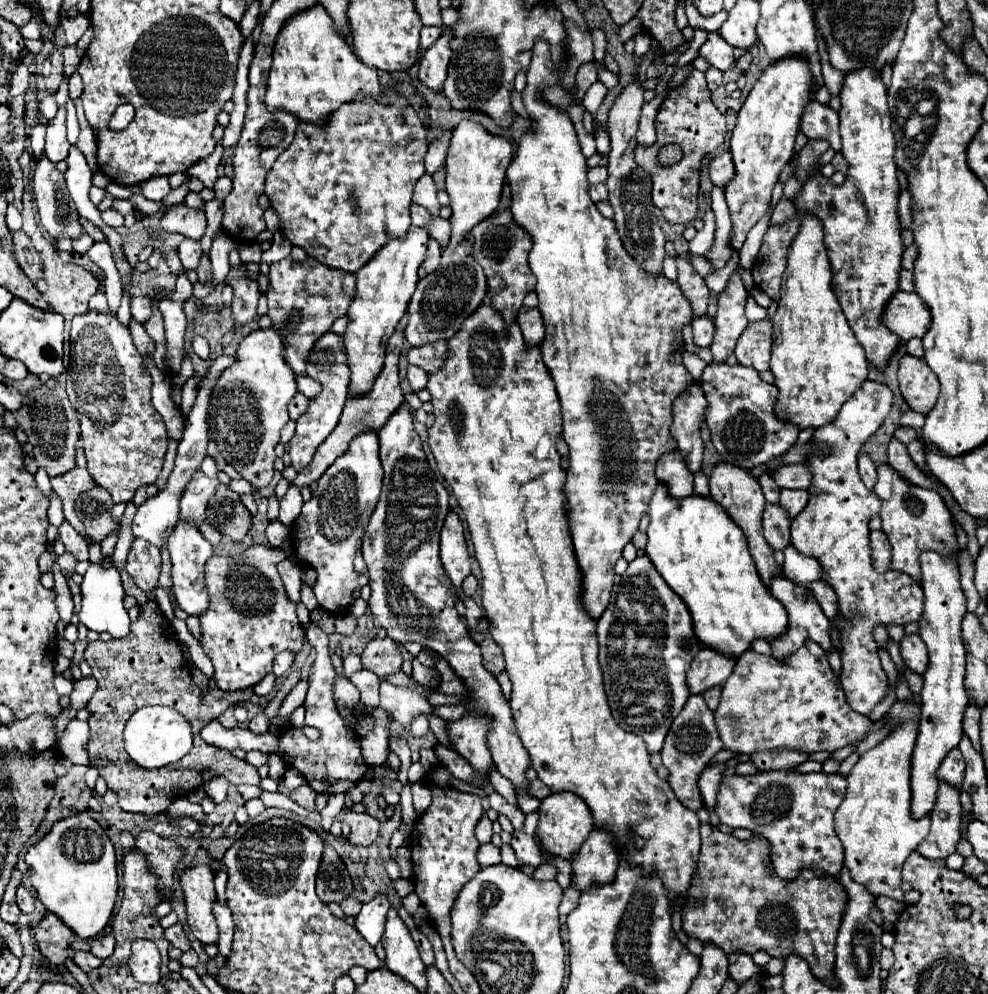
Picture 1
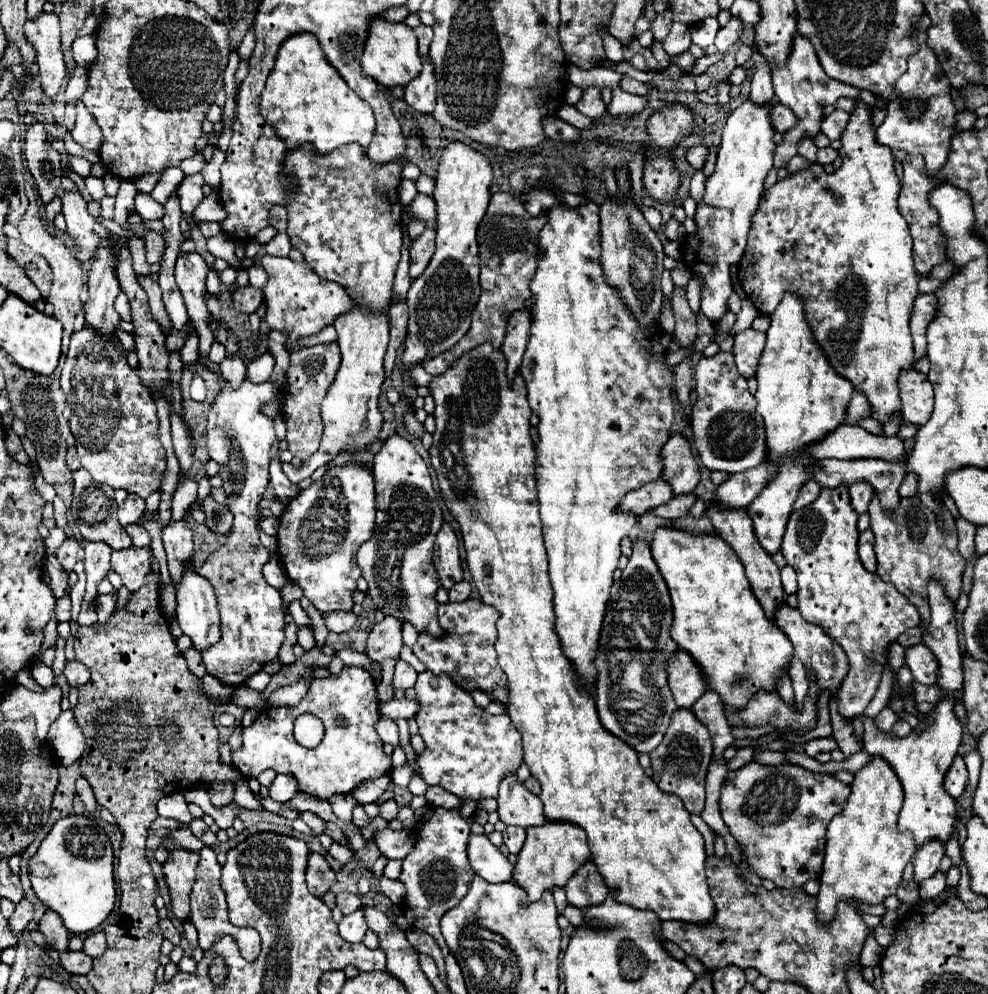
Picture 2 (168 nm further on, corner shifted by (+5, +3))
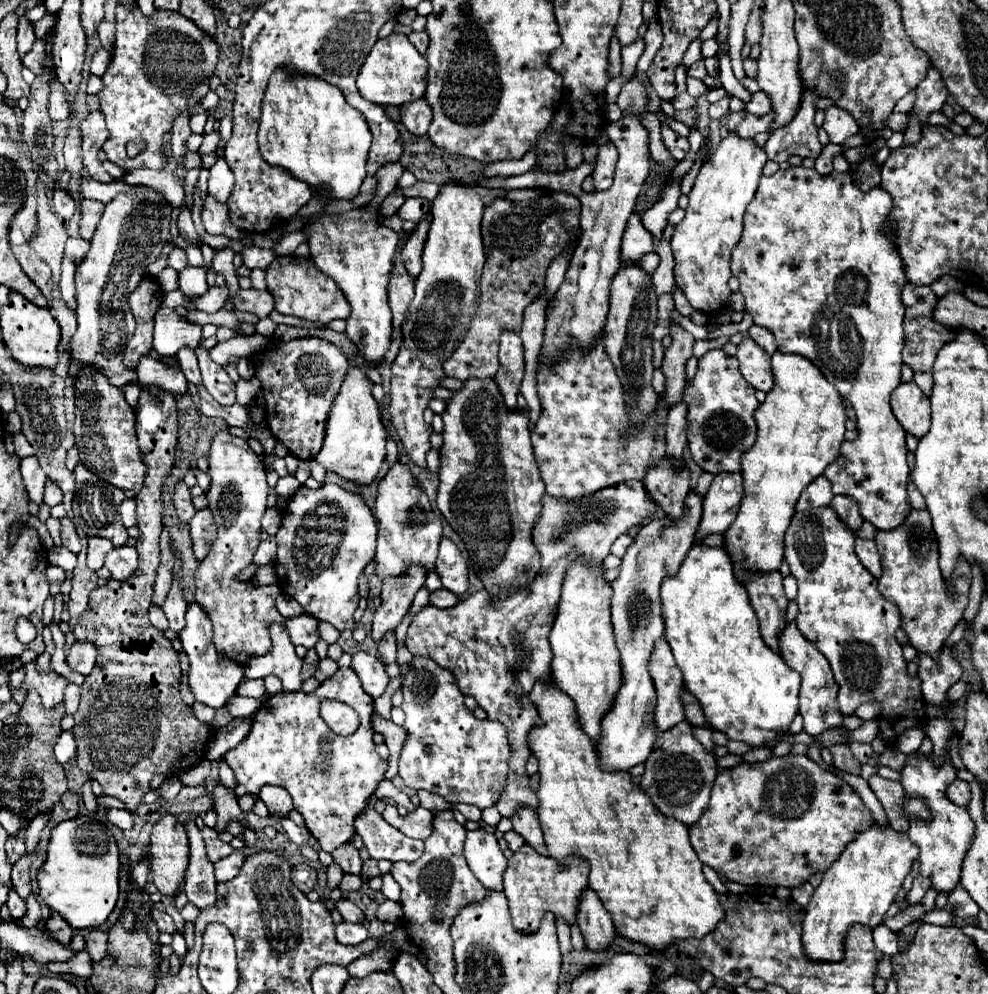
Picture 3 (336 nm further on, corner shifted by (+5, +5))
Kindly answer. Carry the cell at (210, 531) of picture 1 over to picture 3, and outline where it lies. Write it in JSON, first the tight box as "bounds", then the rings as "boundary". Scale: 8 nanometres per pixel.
{"bounds":[172,481,196,525],"boundary":[[[178,481],[174,487],[174,495],[172,495],[172,503],[176,509],[176,517],[178,517],[178,525],[186,525],[190,523],[190,519],[194,517],[196,509],[192,505],[192,497],[190,497],[190,489],[186,487],[184,481]]]}

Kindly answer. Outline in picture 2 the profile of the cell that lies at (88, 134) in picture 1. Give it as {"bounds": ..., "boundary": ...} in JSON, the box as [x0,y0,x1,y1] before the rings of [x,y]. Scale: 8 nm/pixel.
{"bounds":[63,100,76,131],"boundary":[[[73,100],[66,105],[65,108],[65,115],[64,115],[64,121],[63,126],[68,129],[68,131],[71,131],[74,129],[75,121],[76,121],[76,100]]]}

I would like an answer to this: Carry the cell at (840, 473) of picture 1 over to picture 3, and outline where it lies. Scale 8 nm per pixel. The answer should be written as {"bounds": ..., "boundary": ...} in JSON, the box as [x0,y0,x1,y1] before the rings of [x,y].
{"bounds":[784,507,926,721],"boundary":[[[830,507],[794,515],[786,531],[784,559],[798,581],[796,603],[800,613],[796,625],[830,661],[840,687],[838,705],[844,715],[854,713],[866,701],[878,701],[880,717],[914,717],[920,721],[926,717],[920,679],[908,675],[902,647],[894,637],[900,627],[898,607],[876,589],[876,579],[854,553],[854,539],[854,533],[848,533],[840,525],[840,519]]]}

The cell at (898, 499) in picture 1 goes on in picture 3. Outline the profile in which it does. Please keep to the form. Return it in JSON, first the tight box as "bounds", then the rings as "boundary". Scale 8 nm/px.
{"bounds":[874,509,972,659],"boundary":[[[914,509],[906,517],[906,521],[892,531],[878,531],[874,541],[882,559],[882,577],[878,579],[878,591],[886,599],[896,603],[902,617],[900,623],[908,635],[910,645],[918,653],[938,659],[940,649],[946,645],[946,639],[960,623],[962,613],[968,605],[968,591],[972,583],[970,565],[964,559],[956,565],[952,573],[952,585],[956,587],[954,593],[950,593],[948,583],[944,581],[938,567],[938,541],[934,537],[930,513],[926,509]]]}

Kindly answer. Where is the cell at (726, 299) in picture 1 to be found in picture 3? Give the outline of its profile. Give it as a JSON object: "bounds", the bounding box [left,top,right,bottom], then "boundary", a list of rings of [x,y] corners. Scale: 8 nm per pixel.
{"bounds":[670,135,766,313],"boundary":[[[728,135],[722,139],[714,157],[702,165],[694,187],[688,193],[690,203],[686,217],[680,225],[676,225],[670,245],[676,261],[676,285],[696,311],[712,313],[730,299],[730,255],[740,241],[742,215],[756,193],[764,163],[766,153],[760,145],[756,145],[752,139]]]}

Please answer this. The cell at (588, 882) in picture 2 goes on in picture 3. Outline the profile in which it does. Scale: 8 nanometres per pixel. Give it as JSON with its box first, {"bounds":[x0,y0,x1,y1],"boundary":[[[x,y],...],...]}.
{"bounds":[578,889,616,951],"boundary":[[[586,889],[580,899],[578,927],[582,931],[584,945],[590,951],[606,951],[616,937],[612,917],[592,889]]]}

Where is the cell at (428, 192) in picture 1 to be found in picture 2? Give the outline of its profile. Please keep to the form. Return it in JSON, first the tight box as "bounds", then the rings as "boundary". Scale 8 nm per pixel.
{"bounds":[398,179,418,205],"boundary":[[[404,179],[404,183],[400,183],[400,187],[398,187],[398,195],[400,195],[400,201],[402,201],[402,205],[410,205],[410,203],[414,201],[414,197],[418,195],[416,181]]]}

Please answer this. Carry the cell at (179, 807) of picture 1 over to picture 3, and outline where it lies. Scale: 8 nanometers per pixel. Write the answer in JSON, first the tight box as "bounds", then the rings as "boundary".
{"bounds":[202,827,234,863],"boundary":[[[204,827],[204,829],[202,829],[202,837],[204,837],[204,841],[206,841],[206,857],[208,857],[208,861],[212,861],[212,863],[228,857],[228,855],[234,851],[228,843],[222,843],[222,841],[218,839],[216,831],[210,829],[210,827]]]}

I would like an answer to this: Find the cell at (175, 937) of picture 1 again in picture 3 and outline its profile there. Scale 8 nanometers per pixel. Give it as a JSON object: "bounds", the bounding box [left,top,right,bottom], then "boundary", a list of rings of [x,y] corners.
{"bounds":[152,909,176,933],"boundary":[[[152,909],[152,917],[154,917],[154,921],[156,921],[156,925],[158,925],[160,931],[176,933],[176,925],[174,925],[174,921],[172,921],[172,917],[168,913],[162,913],[158,909]]]}

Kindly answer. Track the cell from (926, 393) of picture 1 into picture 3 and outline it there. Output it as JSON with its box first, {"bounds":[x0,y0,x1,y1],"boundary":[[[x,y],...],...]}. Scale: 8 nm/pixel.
{"bounds":[892,381,930,439],"boundary":[[[914,381],[902,383],[894,389],[892,397],[892,411],[908,435],[918,439],[924,437],[930,429],[930,399],[918,389]]]}

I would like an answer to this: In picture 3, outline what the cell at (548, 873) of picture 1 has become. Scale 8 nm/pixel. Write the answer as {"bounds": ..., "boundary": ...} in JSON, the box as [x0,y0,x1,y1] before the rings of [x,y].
{"bounds":[464,829,506,891],"boundary":[[[476,829],[466,833],[464,857],[476,879],[490,891],[502,891],[502,873],[506,869],[506,857],[500,851],[494,833]]]}

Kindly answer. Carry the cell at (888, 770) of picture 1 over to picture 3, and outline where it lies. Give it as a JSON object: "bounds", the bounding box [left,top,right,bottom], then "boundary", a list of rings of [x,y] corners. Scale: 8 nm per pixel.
{"bounds":[802,825,918,961],"boundary":[[[878,825],[860,833],[860,837],[852,841],[824,873],[820,887],[806,907],[806,917],[802,921],[802,945],[806,957],[810,961],[842,961],[848,931],[854,925],[876,929],[882,923],[916,859],[918,847],[906,833],[896,833],[892,827],[882,829]]]}

